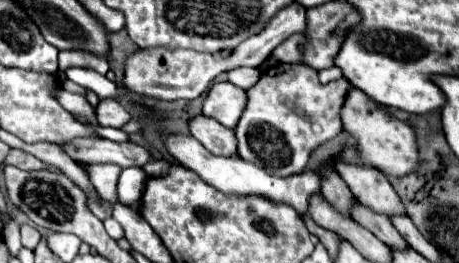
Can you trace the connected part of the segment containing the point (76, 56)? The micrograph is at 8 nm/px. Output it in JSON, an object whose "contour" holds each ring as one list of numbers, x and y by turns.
{"contour":[[59,51,59,71,65,73,71,67,85,67,85,69,93,69,101,75,105,75,109,71,109,63,103,57,85,53,85,51]]}

